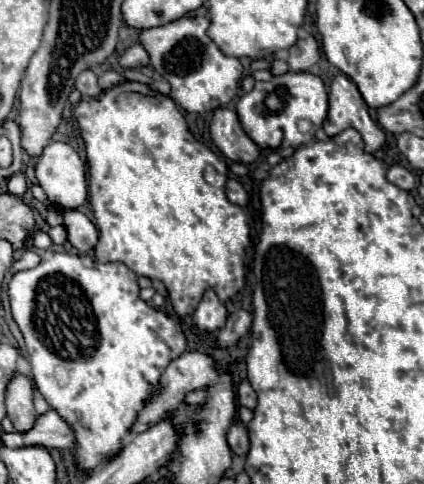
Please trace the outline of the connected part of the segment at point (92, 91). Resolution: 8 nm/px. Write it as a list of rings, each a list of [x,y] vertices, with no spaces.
[[[82,71],[82,75],[78,75],[76,79],[76,89],[84,95],[84,97],[92,97],[98,99],[102,95],[102,89],[98,87],[98,77],[92,71]]]

